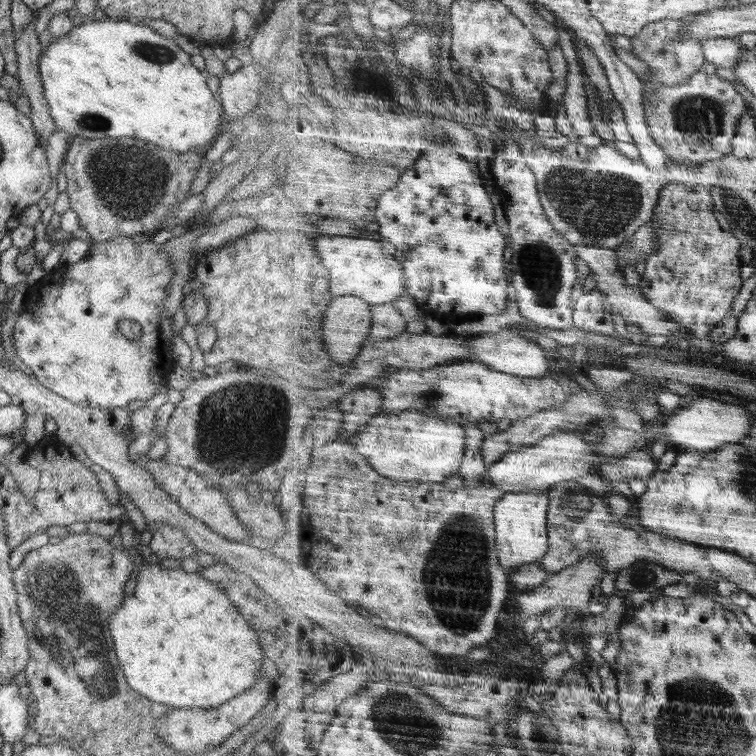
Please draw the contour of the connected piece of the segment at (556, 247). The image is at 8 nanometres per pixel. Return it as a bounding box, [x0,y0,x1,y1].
[498,146,580,329]

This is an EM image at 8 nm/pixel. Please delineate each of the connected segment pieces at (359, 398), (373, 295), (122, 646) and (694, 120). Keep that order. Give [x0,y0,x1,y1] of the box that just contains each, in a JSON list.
[[340,384,384,441],[316,235,410,305],[110,563,262,708],[645,71,754,163]]

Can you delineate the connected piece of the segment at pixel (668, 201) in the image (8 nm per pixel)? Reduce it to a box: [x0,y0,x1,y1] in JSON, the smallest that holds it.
[638,182,746,339]

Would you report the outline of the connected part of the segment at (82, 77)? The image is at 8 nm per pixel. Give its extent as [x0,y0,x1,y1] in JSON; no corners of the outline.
[38,19,226,154]

